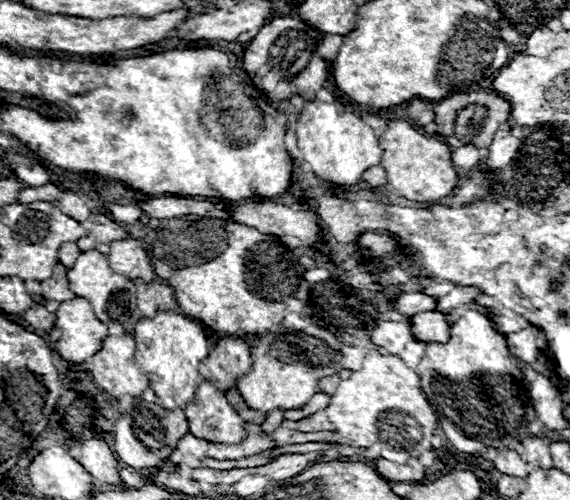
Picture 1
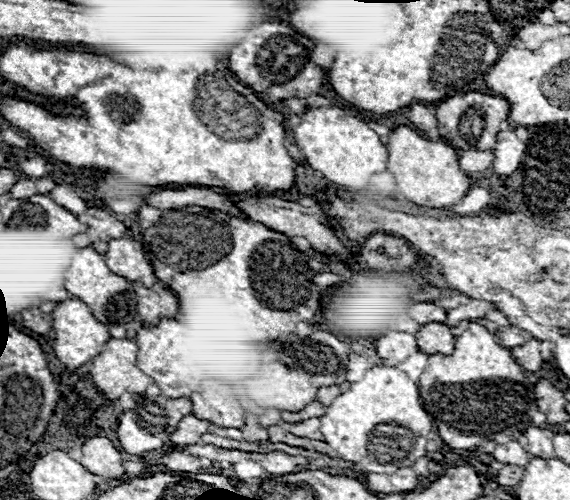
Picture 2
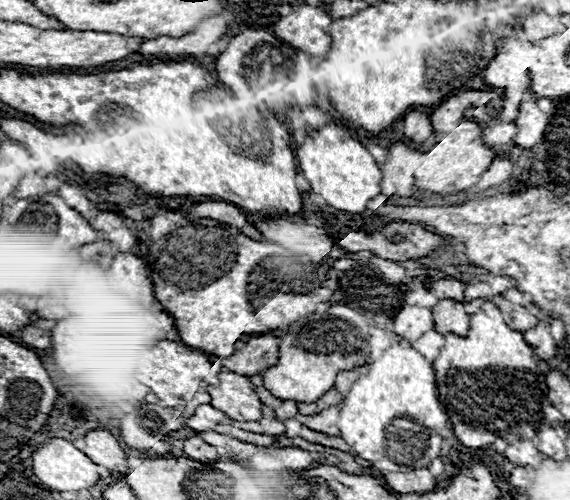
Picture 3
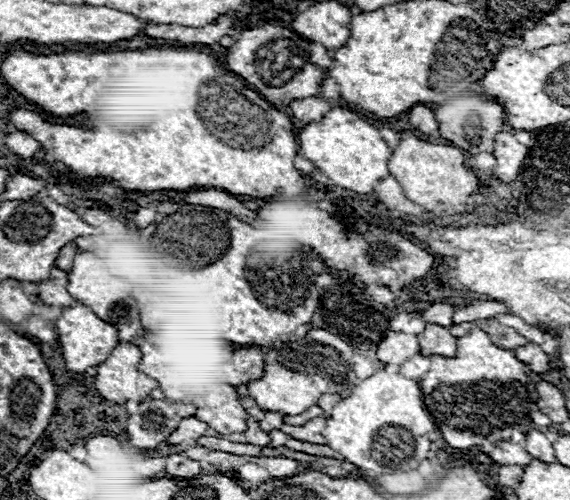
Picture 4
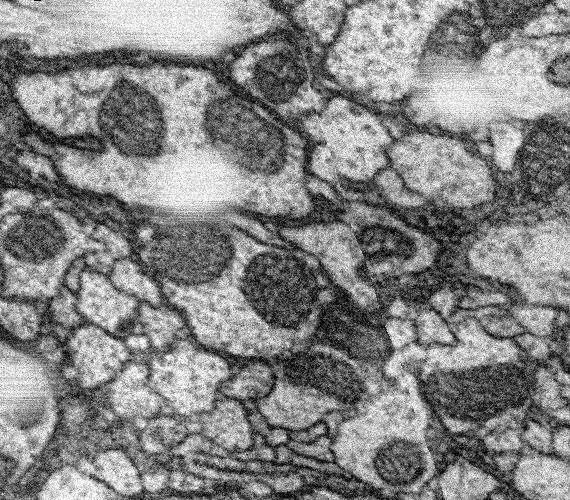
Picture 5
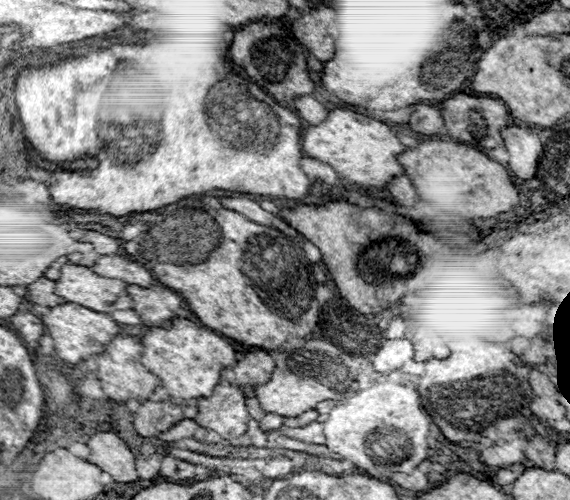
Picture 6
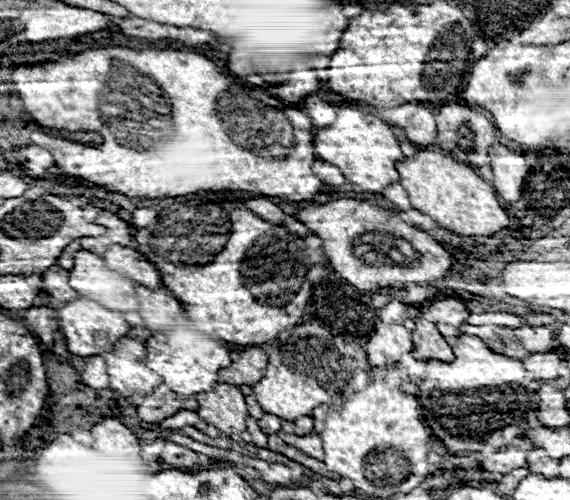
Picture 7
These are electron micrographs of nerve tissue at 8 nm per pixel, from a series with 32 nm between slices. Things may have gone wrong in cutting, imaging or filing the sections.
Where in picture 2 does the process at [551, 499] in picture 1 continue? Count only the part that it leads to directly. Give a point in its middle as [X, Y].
[554, 489]

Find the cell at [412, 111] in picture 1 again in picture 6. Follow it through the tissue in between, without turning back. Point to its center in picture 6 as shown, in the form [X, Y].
[426, 121]

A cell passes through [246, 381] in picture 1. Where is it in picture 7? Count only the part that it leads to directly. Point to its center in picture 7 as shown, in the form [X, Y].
[282, 392]

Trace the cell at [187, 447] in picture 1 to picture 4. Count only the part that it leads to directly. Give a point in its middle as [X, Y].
[190, 429]

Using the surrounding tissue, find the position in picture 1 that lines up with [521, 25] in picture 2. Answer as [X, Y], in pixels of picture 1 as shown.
[531, 34]

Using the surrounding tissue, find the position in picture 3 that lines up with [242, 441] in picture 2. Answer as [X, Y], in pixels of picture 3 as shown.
[258, 432]

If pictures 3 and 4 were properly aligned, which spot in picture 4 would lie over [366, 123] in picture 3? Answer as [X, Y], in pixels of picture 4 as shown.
[373, 108]

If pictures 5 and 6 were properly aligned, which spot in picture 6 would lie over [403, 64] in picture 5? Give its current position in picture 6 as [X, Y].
[402, 75]

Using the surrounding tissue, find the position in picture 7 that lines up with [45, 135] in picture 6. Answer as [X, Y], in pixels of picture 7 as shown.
[42, 104]

